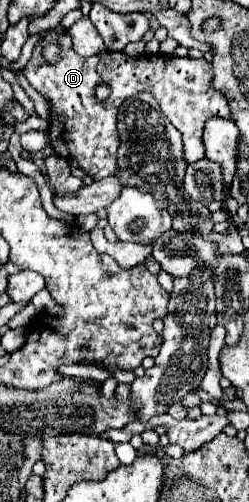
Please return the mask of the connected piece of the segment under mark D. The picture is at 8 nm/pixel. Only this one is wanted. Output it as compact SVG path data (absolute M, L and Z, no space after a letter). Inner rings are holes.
M49 33L37 47L34 48L29 63L23 69L25 77L29 79L29 83L51 103L51 121L49 121L49 143L55 149L55 153L59 157L65 159L73 159L79 163L79 167L83 171L87 171L91 177L95 179L103 179L109 175L115 175L117 171L117 109L119 105L129 99L135 93L141 91L149 91L153 97L157 97L163 113L169 117L169 121L181 131L183 135L183 143L185 143L185 159L189 163L195 163L197 159L203 157L205 149L203 149L203 127L211 117L231 117L231 109L229 103L225 99L225 95L221 91L217 91L211 81L213 81L213 69L211 63L207 59L189 59L189 57L165 57L161 53L157 55L141 55L141 57L129 57L125 53L113 53L113 51L103 51L99 55L93 57L81 57L73 51L73 43L71 43L71 35L69 33ZM51 43L57 43L61 49L61 57L59 63L47 63L43 59L43 49ZM97 85L109 85L111 95L105 101L97 101L95 97L95 87Z

